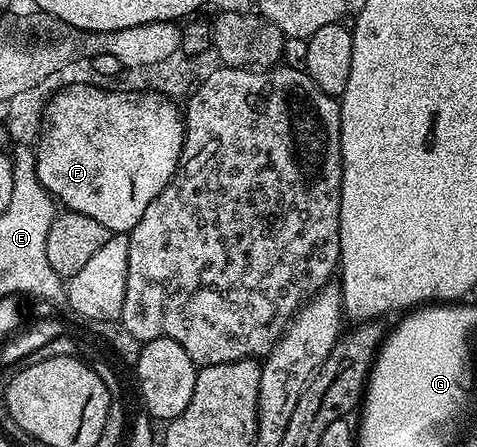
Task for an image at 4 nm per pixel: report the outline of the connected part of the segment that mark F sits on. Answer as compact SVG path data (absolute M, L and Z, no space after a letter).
M69 84L52 96L43 111L42 131L33 147L35 173L43 188L51 194L51 198L62 204L66 210L85 213L85 217L93 217L93 221L101 221L101 225L105 225L105 229L109 229L113 233L130 233L137 225L137 221L141 221L145 209L149 209L149 205L165 189L165 185L169 185L169 181L175 175L175 170L179 168L179 161L183 158L184 126L185 119L181 114L180 104L155 91L106 92L105 89L99 89L89 84Z

